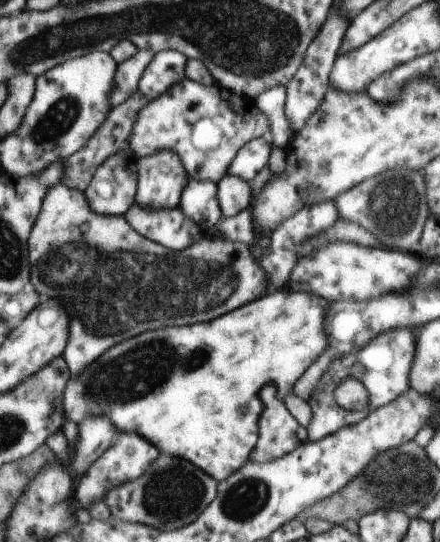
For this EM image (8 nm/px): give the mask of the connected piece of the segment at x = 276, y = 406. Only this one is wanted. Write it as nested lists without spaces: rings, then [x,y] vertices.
[[[274,386],[261,390],[261,400],[264,409],[258,419],[260,439],[250,458],[260,464],[280,459],[309,441],[307,428],[292,417]]]

